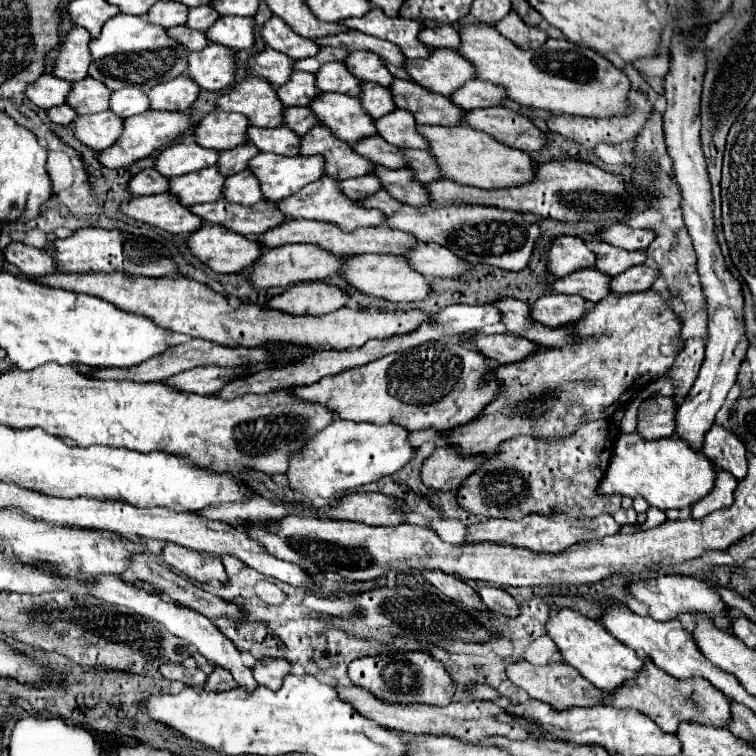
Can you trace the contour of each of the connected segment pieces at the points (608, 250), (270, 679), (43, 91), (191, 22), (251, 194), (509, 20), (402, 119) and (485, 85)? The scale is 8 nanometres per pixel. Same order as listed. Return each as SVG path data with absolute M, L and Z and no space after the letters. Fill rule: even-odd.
M595 242L591 246L591 250L597 256L595 270L609 274L609 276L617 276L631 266L645 264L645 260L647 260L645 252L627 252L623 248L615 248L615 246L605 244L605 242Z
M263 658L253 668L255 680L271 690L279 690L287 674L291 674L291 666L283 658Z
M43 74L43 76L39 76L39 80L35 80L35 84L27 86L25 94L35 106L47 110L51 106L63 104L69 90L71 90L71 82L57 80L51 74Z
M199 6L199 8L189 10L185 26L187 28L193 28L193 30L199 30L199 32L205 32L207 28L211 28L211 24L215 24L217 18L219 18L219 14L215 14L213 8Z
M243 170L239 174L227 176L227 184L223 184L223 198L227 198L231 204L251 206L261 202L263 194L257 178L249 170Z
M509 12L503 20L499 20L495 24L495 28L511 42L515 42L519 48L523 50L537 50L543 46L543 42L547 40L547 34L541 28L531 28L527 24L523 24L523 20L515 14Z
M393 110L391 114L377 118L375 128L385 142L397 148L427 148L427 142L423 140L423 136L415 132L415 120L411 112Z
M475 78L475 80L469 80L467 84L463 84L461 88L457 88L449 98L459 108L473 110L473 108L489 108L489 106L501 104L501 100L505 98L503 94L505 94L503 88Z

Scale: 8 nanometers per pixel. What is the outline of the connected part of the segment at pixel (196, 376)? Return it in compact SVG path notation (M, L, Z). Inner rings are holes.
M199 366L177 376L167 378L167 386L179 392L195 392L195 394L215 394L231 380L233 370L221 366Z

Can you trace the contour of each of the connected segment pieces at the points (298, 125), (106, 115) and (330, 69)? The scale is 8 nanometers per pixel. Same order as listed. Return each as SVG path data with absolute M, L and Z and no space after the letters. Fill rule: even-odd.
M287 108L283 110L283 126L291 128L293 132L299 132L301 136L317 124L313 112L309 108Z
M97 112L89 116L79 116L71 122L73 136L91 150L109 148L123 130L123 120L113 112Z
M327 62L317 72L317 88L319 92L341 92L347 96L359 94L361 82L353 78L343 62Z

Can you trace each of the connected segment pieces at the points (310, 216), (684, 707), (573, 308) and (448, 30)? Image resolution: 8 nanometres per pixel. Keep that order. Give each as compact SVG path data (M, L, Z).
M323 176L311 184L307 184L305 188L301 188L299 192L275 202L275 208L279 208L287 218L305 218L305 220L317 220L317 222L331 222L337 224L343 232L353 232L355 228L367 228L367 226L381 226L385 222L383 212L377 210L365 210L359 208L357 202L351 202L351 198L347 198L339 188L337 188L339 180Z
M649 658L645 660L645 666L635 680L625 682L615 694L605 694L605 704L647 712L647 716L651 716L651 720L655 720L655 724L659 724L659 728L669 734L675 734L679 722L683 720L695 720L695 724L707 724L717 728L729 726L731 722L729 700L723 696L723 692L707 684L707 680L675 680L667 672L659 670Z
M547 294L531 306L531 318L547 328L571 326L585 314L585 300L579 296Z
M457 24L437 26L437 28L423 28L419 32L419 42L427 48L451 48L455 50L459 46L459 28Z

